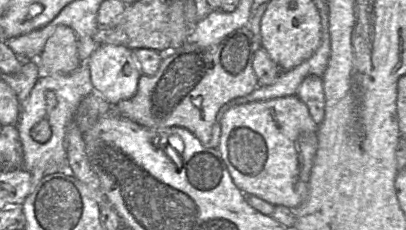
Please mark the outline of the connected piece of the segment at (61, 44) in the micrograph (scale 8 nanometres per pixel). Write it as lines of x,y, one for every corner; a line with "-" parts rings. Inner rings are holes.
65,25
57,26
40,56
30,61
36,61
40,77
66,75
75,71
82,62
78,56
74,30

